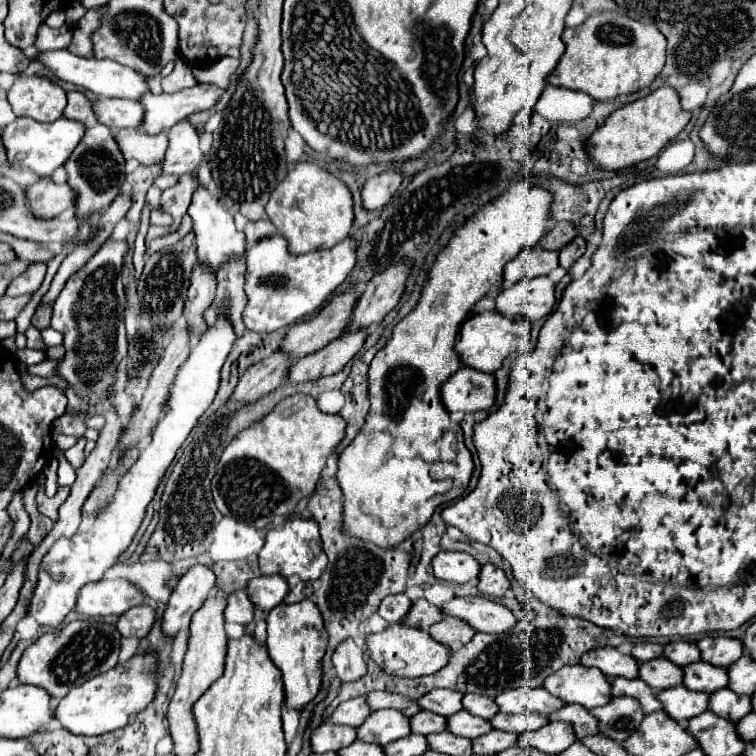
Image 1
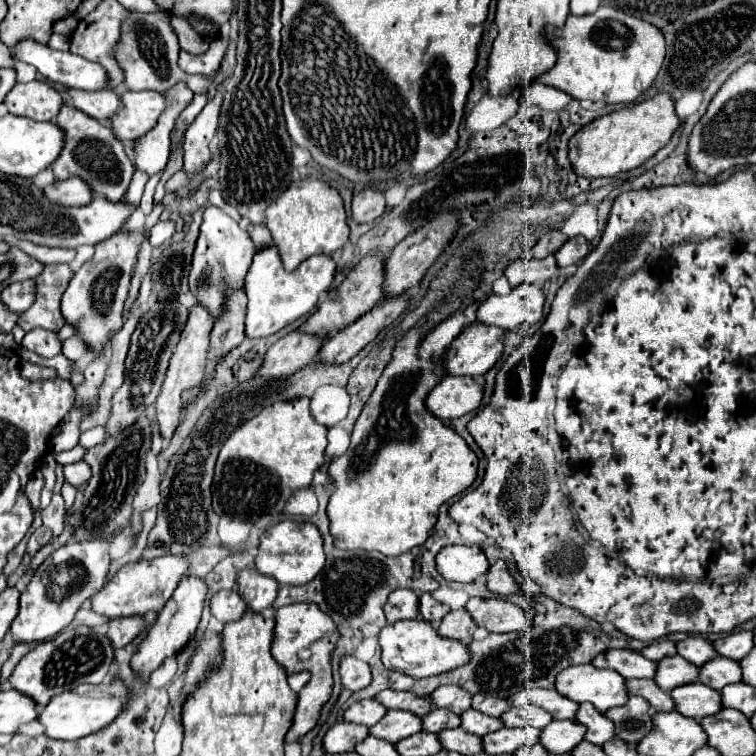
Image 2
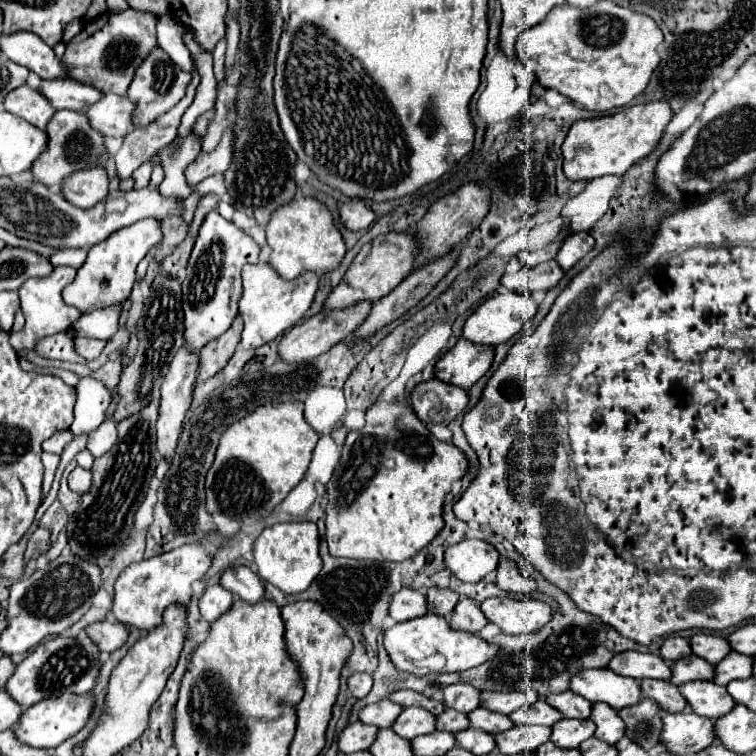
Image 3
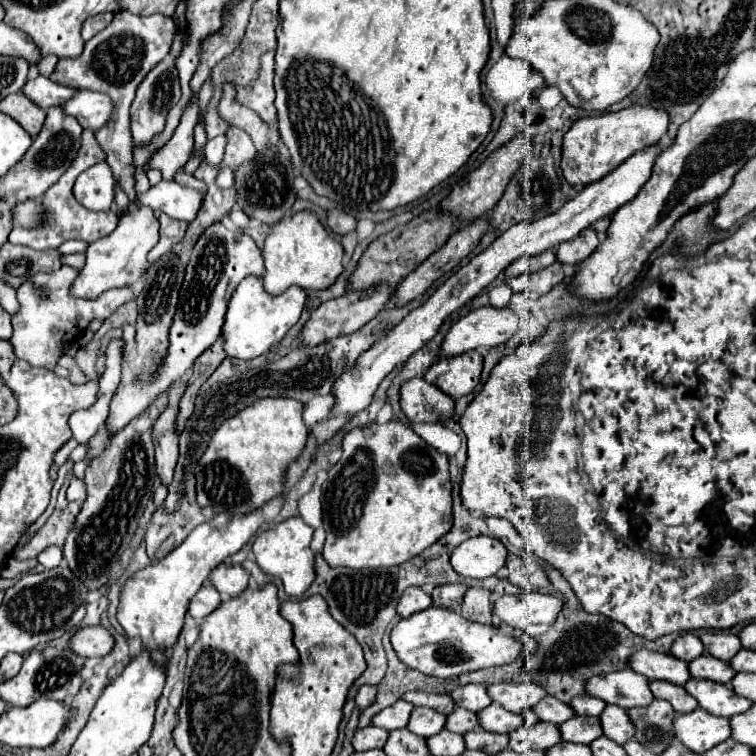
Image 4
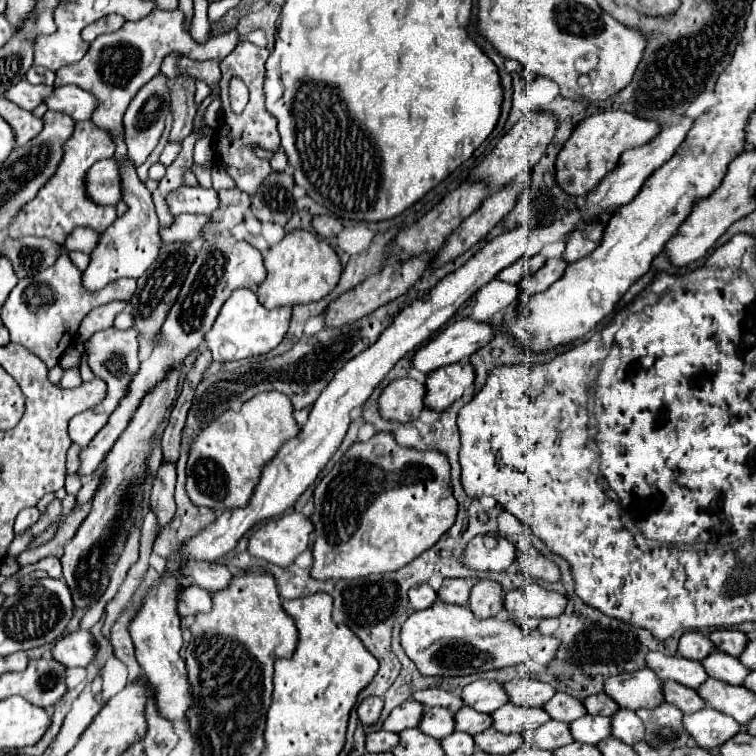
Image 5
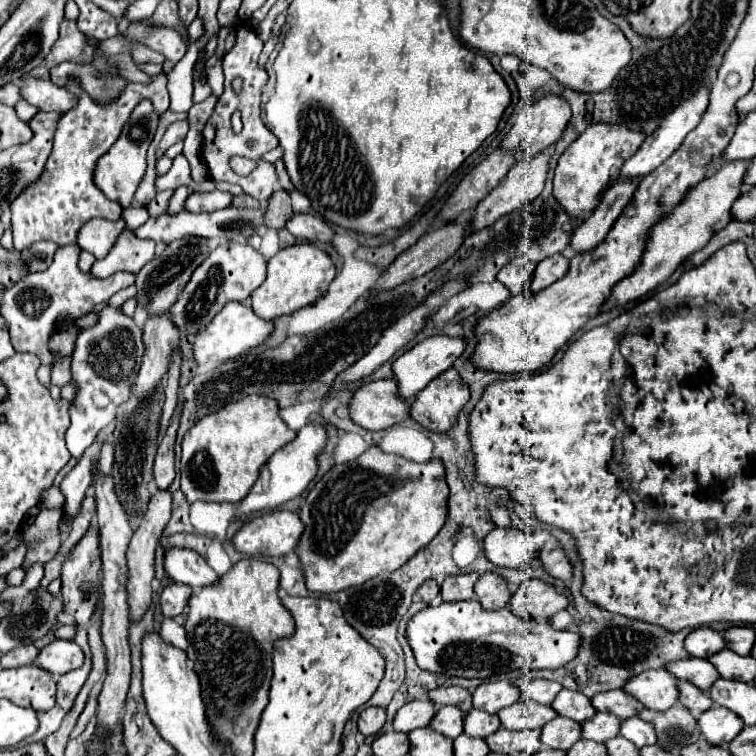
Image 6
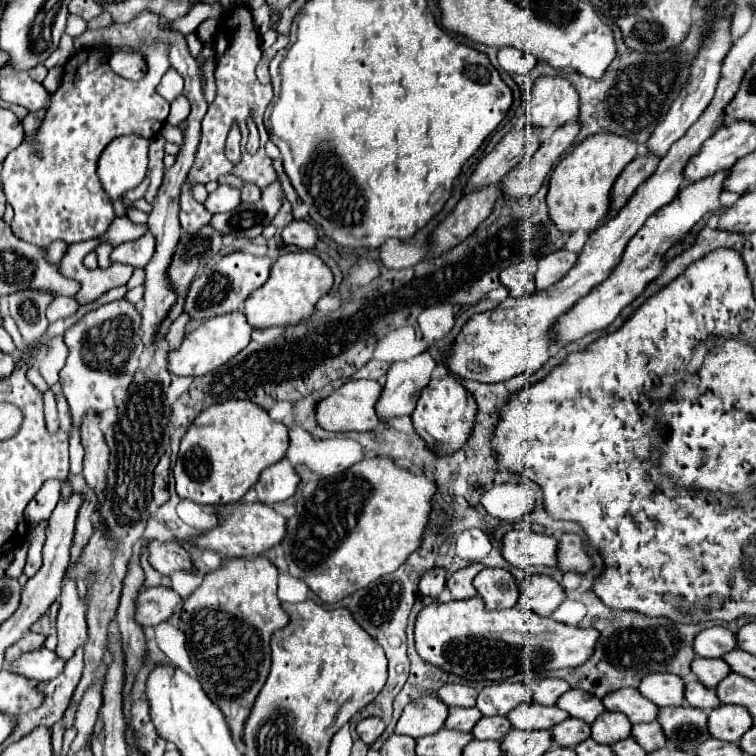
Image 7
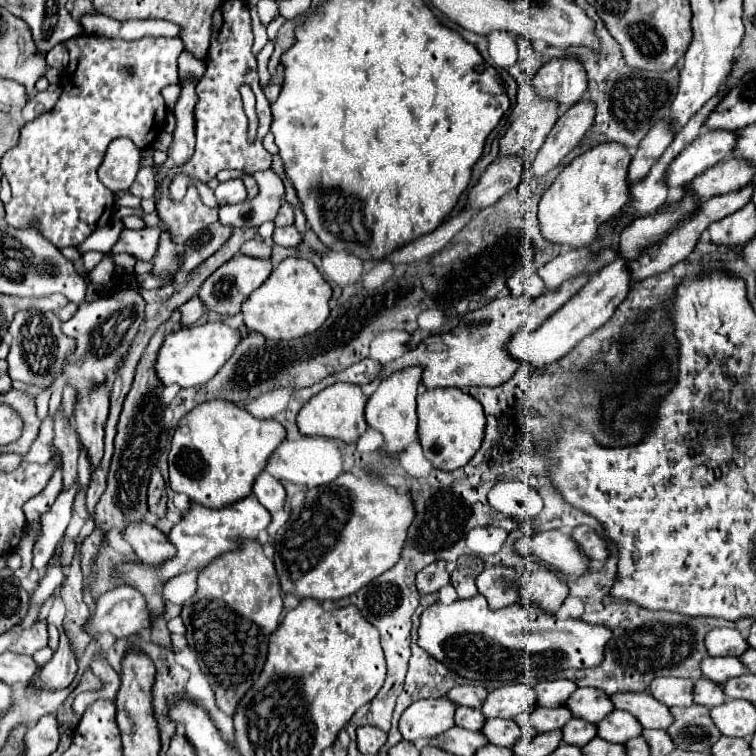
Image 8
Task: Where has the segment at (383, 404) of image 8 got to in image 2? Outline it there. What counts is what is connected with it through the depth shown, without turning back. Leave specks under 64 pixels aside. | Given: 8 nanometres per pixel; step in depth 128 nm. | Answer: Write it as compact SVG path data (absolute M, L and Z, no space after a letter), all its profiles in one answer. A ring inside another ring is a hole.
M520 284L508 296L490 294L476 312L476 322L498 326L506 332L518 328L522 322L538 322L542 318L544 292L538 284Z

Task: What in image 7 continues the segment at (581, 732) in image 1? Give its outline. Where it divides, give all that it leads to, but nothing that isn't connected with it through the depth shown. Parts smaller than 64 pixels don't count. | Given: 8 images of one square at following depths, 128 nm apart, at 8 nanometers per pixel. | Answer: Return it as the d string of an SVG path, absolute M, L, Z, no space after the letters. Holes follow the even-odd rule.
M648 722L648 724L638 724L638 726L632 726L632 736L636 738L636 742L650 754L654 750L660 750L664 748L666 744L666 738L662 734L662 726L658 722Z

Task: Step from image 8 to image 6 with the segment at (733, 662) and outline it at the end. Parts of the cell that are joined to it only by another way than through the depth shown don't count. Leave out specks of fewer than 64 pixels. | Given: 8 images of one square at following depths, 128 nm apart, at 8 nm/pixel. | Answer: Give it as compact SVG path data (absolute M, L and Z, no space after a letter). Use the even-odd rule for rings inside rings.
M686 658L682 662L674 662L674 666L666 666L668 672L672 672L676 678L680 680L688 680L696 686L700 686L700 690L710 690L710 686L720 678L718 670L712 666L710 660L704 658Z

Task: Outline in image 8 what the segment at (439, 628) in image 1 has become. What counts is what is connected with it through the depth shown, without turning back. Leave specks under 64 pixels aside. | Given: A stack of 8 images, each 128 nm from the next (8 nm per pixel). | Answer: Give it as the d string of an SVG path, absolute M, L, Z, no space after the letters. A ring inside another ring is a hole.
M488 566L476 578L478 592L488 600L492 608L504 608L518 602L518 584L514 568L506 566Z

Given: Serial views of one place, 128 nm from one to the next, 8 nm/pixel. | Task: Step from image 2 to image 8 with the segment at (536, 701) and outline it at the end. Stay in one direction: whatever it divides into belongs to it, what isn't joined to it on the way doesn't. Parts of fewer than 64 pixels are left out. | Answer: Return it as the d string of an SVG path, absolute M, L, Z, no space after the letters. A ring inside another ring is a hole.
M630 692L630 694L612 694L612 702L620 710L628 710L638 718L638 722L646 730L666 730L672 726L674 716L670 714L670 708L662 702L658 702L652 694L648 692Z

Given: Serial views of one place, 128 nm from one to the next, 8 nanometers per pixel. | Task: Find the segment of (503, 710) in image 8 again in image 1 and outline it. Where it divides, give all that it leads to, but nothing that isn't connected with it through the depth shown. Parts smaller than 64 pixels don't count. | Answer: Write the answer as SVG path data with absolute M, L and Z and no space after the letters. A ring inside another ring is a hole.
M436 688L436 690L430 690L428 694L424 694L418 700L418 704L424 710L430 710L430 712L436 712L442 716L450 716L450 714L456 714L458 710L462 710L462 696L464 694L458 694L458 690Z

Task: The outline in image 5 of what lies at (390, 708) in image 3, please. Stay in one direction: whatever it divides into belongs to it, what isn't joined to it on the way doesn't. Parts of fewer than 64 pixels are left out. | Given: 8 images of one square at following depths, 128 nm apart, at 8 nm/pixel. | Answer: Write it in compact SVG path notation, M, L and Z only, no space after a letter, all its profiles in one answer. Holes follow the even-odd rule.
M406 700L390 712L390 716L384 722L384 728L400 734L406 728L416 728L420 724L422 716L424 716L424 706L416 700Z

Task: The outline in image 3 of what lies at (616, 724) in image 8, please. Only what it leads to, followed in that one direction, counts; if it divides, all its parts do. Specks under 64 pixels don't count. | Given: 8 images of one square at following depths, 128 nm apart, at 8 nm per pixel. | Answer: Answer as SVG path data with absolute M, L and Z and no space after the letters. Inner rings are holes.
M562 718L552 726L552 742L560 748L578 748L586 738L594 736L596 726L590 718L586 720L566 720Z

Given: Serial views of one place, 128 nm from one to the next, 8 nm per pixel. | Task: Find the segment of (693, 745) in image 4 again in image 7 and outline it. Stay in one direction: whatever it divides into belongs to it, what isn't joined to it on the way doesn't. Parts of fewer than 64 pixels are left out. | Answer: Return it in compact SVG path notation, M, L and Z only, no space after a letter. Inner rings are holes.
M722 704L714 708L708 716L708 730L714 738L726 740L726 742L740 742L746 730L750 730L752 716L746 714L748 710L742 706L730 706Z

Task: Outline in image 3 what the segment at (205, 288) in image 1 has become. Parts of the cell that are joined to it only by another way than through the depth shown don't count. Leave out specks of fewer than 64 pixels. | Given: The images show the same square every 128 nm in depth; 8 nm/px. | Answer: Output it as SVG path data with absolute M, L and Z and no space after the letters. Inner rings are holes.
M184 346L178 350L178 354L174 356L170 370L162 382L162 400L160 400L160 416L156 422L156 430L158 430L158 452L172 462L176 446L178 446L178 438L182 434L182 424L184 424L184 416L190 408L192 402L192 386L196 380L196 372L198 372L198 356L190 354Z

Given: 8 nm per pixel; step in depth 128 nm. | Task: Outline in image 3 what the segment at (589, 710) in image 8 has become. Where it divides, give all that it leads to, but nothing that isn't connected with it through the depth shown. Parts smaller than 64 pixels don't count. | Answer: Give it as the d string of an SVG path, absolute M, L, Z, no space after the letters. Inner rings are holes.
M540 698L538 702L512 712L510 718L514 720L514 724L544 724L544 726L552 726L558 720L562 720L562 714L558 714L558 710L554 706L550 706L546 700Z

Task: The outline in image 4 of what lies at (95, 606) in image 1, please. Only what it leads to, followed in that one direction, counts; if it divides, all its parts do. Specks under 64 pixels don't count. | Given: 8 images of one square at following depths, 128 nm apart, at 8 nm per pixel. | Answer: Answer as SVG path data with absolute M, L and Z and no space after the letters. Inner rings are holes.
M262 508L248 512L248 514L230 514L222 512L214 516L210 522L196 526L188 538L174 548L166 558L150 564L148 568L136 572L122 588L120 594L120 608L118 608L118 622L122 624L128 638L140 638L144 650L150 654L150 660L160 666L168 668L170 650L178 642L184 614L190 598L198 592L198 588L206 582L212 568L222 564L228 556L236 554L250 536L262 526L264 514Z

